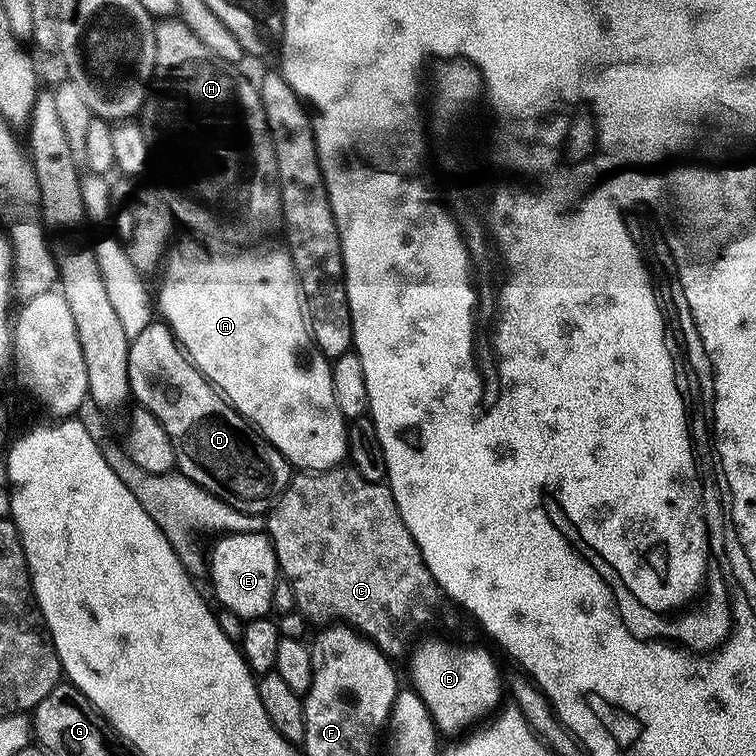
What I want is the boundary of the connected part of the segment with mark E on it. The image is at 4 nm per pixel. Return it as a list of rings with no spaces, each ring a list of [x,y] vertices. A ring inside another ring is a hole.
[[[263,531],[224,534],[212,548],[207,561],[207,575],[212,580],[215,603],[221,609],[233,611],[242,621],[262,620],[273,615],[276,587],[282,584],[280,563],[271,538]]]

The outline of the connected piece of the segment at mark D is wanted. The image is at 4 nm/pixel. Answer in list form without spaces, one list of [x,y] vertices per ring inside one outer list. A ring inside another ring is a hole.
[[[153,322],[146,327],[146,330],[144,330],[142,334],[131,340],[129,346],[129,386],[131,388],[131,399],[135,402],[137,400],[138,403],[136,404],[139,405],[141,409],[149,411],[150,414],[165,427],[166,433],[170,436],[170,441],[174,446],[176,467],[180,475],[189,479],[190,482],[196,483],[202,490],[208,491],[211,495],[220,499],[222,503],[228,504],[234,510],[240,511],[246,516],[260,518],[272,511],[272,507],[275,506],[276,501],[279,500],[282,493],[288,489],[288,483],[290,483],[293,478],[294,469],[292,465],[288,463],[286,457],[284,457],[245,416],[238,414],[235,408],[220,395],[220,391],[196,369],[194,362],[184,352],[184,349],[180,347],[180,344],[176,341],[175,334],[172,333],[171,328],[169,328],[167,324],[163,322]]]

